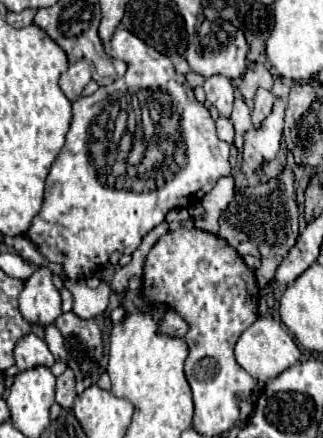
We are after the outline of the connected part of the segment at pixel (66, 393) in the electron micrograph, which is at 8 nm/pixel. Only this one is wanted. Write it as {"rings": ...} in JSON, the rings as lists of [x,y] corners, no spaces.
{"rings":[[[66,368],[66,372],[58,376],[58,382],[56,382],[56,402],[66,410],[70,410],[74,404],[74,398],[76,398],[74,386],[76,386],[76,376],[70,368]]]}

